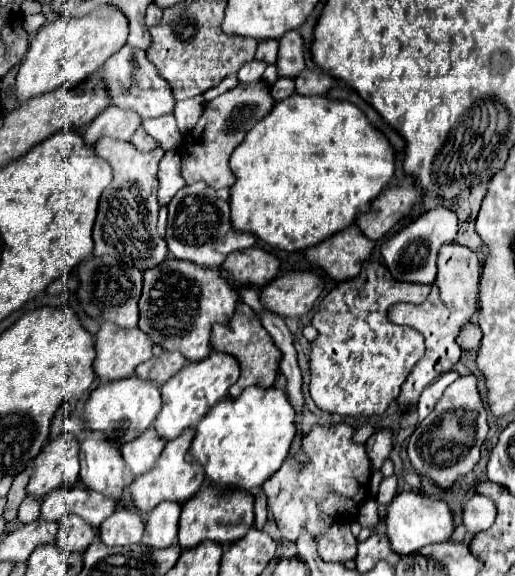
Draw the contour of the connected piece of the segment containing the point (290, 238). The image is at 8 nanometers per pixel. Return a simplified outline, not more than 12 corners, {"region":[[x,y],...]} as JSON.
{"region":[[292,94],[230,154],[230,220],[294,252],[354,224],[394,150]]}

